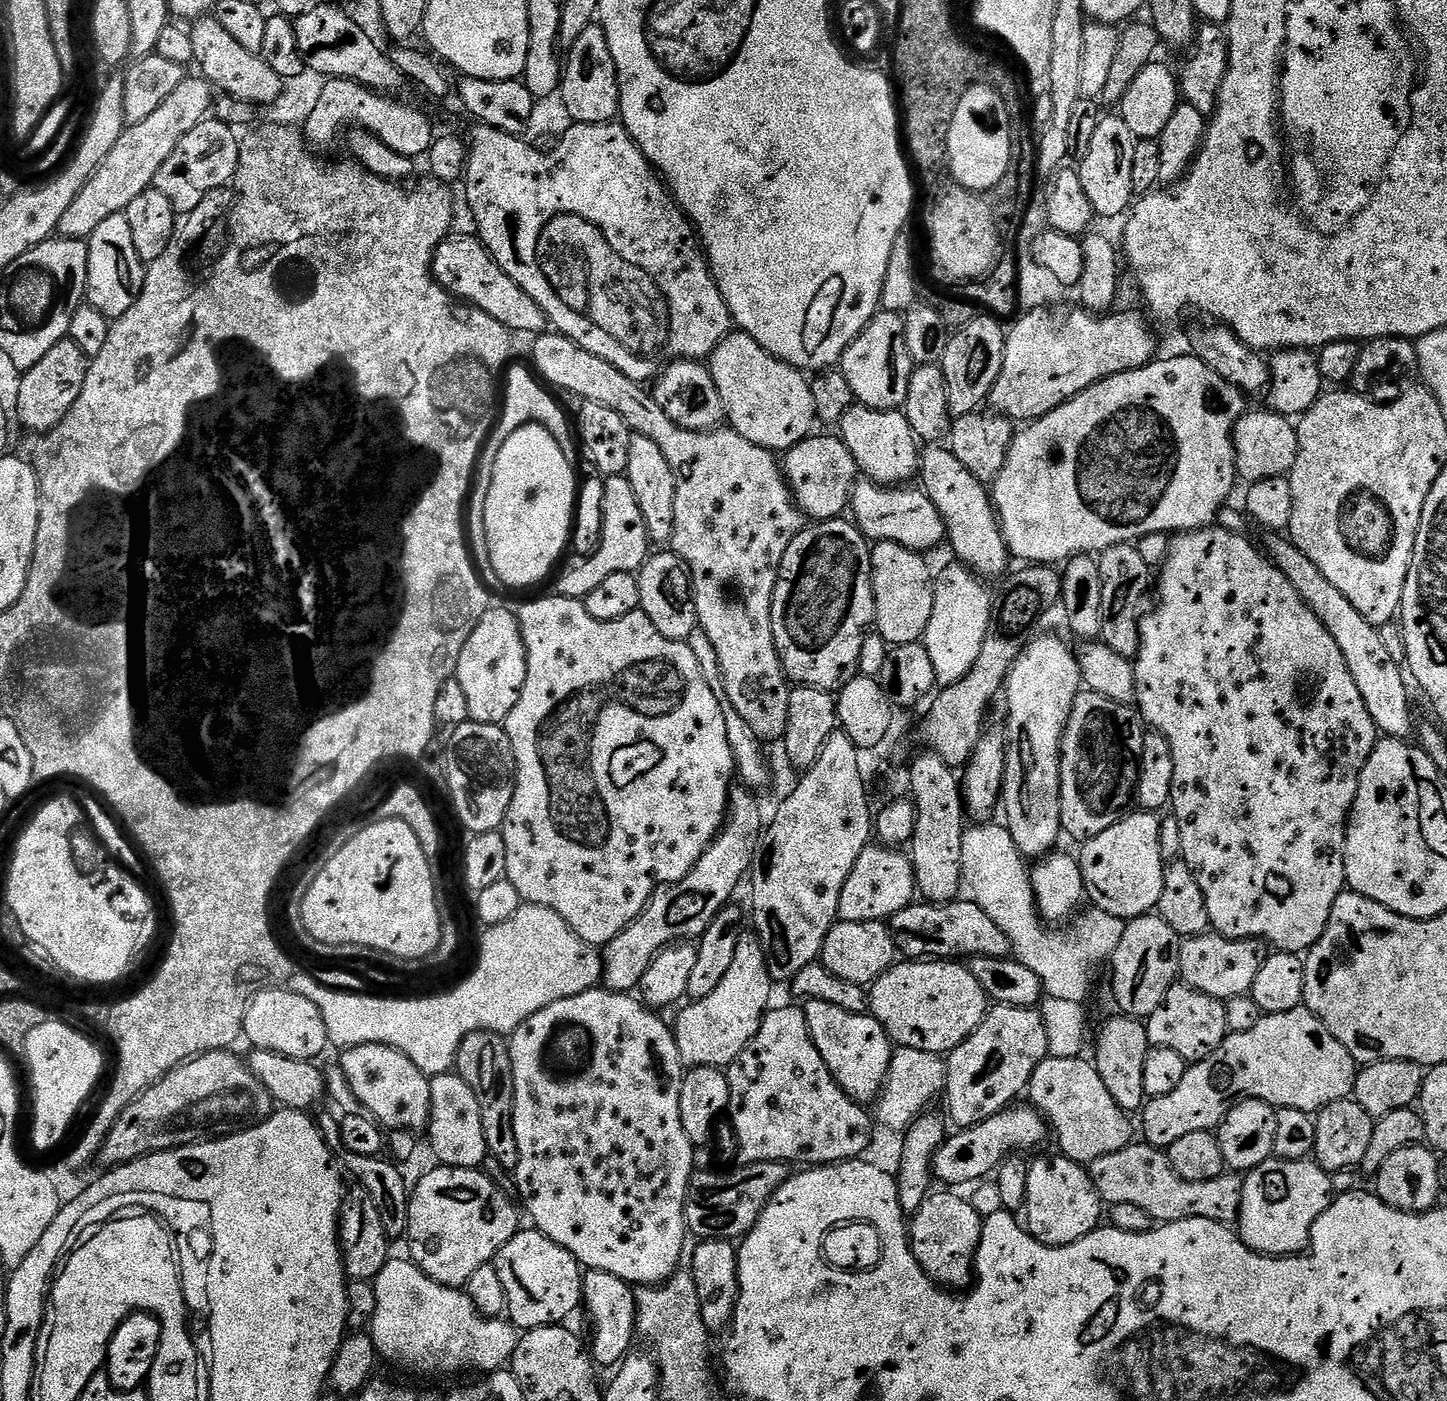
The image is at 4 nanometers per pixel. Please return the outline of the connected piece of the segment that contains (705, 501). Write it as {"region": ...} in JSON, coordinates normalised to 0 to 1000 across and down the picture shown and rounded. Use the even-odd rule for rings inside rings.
{"region":[[[373,238],[368,242],[370,243],[368,246],[368,258],[367,257],[367,259],[369,263],[369,259],[370,259],[371,263],[370,263],[370,265],[372,266],[372,271],[377,275],[381,276],[387,280],[399,281],[399,284],[405,284],[408,287],[422,290],[422,293],[424,293],[424,296],[430,296],[430,301],[433,301],[433,304],[436,305],[439,310],[446,311],[452,315],[455,315],[455,321],[457,321],[457,324],[460,324],[460,330],[463,330],[463,335],[466,335],[466,344],[467,345],[466,347],[466,381],[463,386],[463,391],[467,396],[471,398],[473,404],[475,405],[475,408],[478,410],[478,423],[480,424],[481,438],[482,438],[482,448],[483,450],[488,453],[488,455],[491,455],[491,458],[496,467],[496,475],[499,478],[499,487],[502,490],[502,498],[504,498],[504,504],[507,504],[507,507],[510,507],[510,512],[513,512],[513,515],[516,515],[516,518],[518,518],[518,521],[521,521],[521,524],[526,530],[531,530],[531,528],[541,529],[545,517],[545,510],[546,510],[546,486],[545,482],[542,480],[542,476],[538,470],[538,464],[535,461],[534,428],[535,427],[535,418],[536,418],[536,408],[539,406],[540,398],[543,395],[543,390],[546,390],[546,387],[556,377],[557,369],[551,363],[549,357],[547,356],[547,351],[545,348],[544,343],[542,342],[542,335],[537,323],[529,321],[527,318],[521,318],[521,315],[516,315],[516,313],[513,313],[513,310],[506,308],[505,305],[503,304],[498,304],[491,308],[478,308],[473,305],[469,305],[466,301],[463,301],[463,298],[460,298],[457,290],[455,290],[455,287],[451,284],[450,279],[444,273],[433,270],[433,267],[430,267],[430,264],[422,261],[422,258],[419,258],[419,256],[413,256],[413,253],[408,253],[408,250],[402,250],[394,241],[386,238],[379,239]]]}

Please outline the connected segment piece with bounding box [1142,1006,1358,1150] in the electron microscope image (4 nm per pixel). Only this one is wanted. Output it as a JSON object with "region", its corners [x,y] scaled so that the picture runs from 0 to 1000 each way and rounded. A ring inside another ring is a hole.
{"region":[[[900,718],[889,721],[886,724],[874,724],[873,727],[859,738],[849,737],[848,741],[832,757],[822,759],[817,772],[811,781],[795,783],[789,792],[791,797],[790,813],[798,819],[806,821],[814,812],[826,808],[838,808],[842,806],[855,785],[871,785],[880,791],[900,792],[905,795],[913,794],[919,787],[931,785],[935,782],[937,775],[938,760],[936,755],[916,735],[915,730],[905,720]]]}

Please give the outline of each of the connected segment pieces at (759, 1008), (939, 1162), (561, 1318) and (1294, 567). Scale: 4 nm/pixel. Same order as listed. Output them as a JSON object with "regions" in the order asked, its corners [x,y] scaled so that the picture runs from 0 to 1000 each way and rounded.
{"regions":[[[[512,667],[510,678],[507,678],[507,687],[502,692],[502,698],[496,701],[496,705],[488,712],[473,716],[467,725],[466,736],[470,757],[476,763],[502,763],[516,749],[516,747],[524,738],[524,732],[531,722],[535,700],[531,690],[527,675],[522,667]]],[[[697,789],[693,794],[690,794],[687,798],[684,798],[678,802],[674,802],[672,805],[667,805],[661,807],[661,811],[656,810],[652,817],[647,822],[644,827],[644,836],[646,842],[650,842],[652,847],[663,847],[661,845],[672,845],[679,839],[685,840],[688,834],[700,824],[710,824],[713,819],[716,819],[721,813],[725,813],[726,806],[721,797],[713,789],[702,791],[705,789]]],[[[370,878],[357,879],[350,889],[343,894],[341,901],[344,913],[350,924],[350,939],[357,949],[364,949],[378,945],[390,945],[397,934],[402,933],[404,926],[402,904],[394,895],[388,892],[377,881]]],[[[878,381],[875,384],[876,398],[883,407],[886,407],[886,410],[889,410],[891,418],[897,421],[900,430],[903,430],[903,433],[905,433],[905,435],[911,438],[911,444],[914,444],[914,447],[919,450],[919,455],[925,458],[925,464],[927,464],[927,470],[930,470],[930,475],[933,475],[936,490],[938,490],[938,495],[941,495],[941,501],[944,501],[944,507],[947,507],[947,512],[950,512],[952,523],[963,528],[973,528],[975,522],[976,525],[977,522],[976,500],[973,498],[974,486],[968,472],[964,471],[955,459],[954,448],[944,444],[944,441],[941,441],[941,438],[936,435],[933,427],[930,427],[927,421],[923,420],[914,410],[914,407],[911,407],[911,404],[908,404],[908,401],[905,401],[905,398],[903,398],[903,395],[894,390],[889,383]]]]}

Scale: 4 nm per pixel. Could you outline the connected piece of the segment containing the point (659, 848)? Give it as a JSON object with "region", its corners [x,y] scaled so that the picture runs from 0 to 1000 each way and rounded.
{"region":[[[379,424],[379,425],[375,426],[374,428],[368,428],[366,431],[361,432],[360,434],[358,434],[358,439],[361,458],[364,464],[364,490],[361,490],[361,498],[358,498],[358,504],[355,504],[355,507],[352,507],[352,510],[347,517],[349,524],[352,527],[352,532],[355,535],[357,542],[357,563],[355,570],[352,572],[352,578],[347,589],[350,601],[348,624],[355,635],[358,635],[362,645],[368,645],[375,647],[377,650],[383,650],[383,652],[386,652],[386,655],[388,655],[388,658],[391,658],[391,661],[394,661],[394,664],[397,664],[397,667],[399,667],[399,670],[402,670],[402,672],[410,675],[417,675],[422,673],[430,664],[433,664],[433,661],[435,661],[435,658],[438,658],[438,655],[441,655],[441,652],[444,652],[444,650],[448,645],[448,642],[453,637],[454,634],[467,631],[471,627],[474,627],[474,624],[477,624],[477,621],[480,621],[482,612],[485,612],[485,610],[492,603],[492,600],[498,596],[504,580],[503,568],[506,565],[509,554],[509,542],[504,535],[504,528],[502,527],[502,512],[499,512],[499,504],[496,501],[496,498],[493,498],[493,493],[491,490],[491,487],[488,487],[488,484],[485,484],[485,478],[482,475],[482,470],[480,470],[480,464],[477,464],[477,461],[472,457],[457,455],[457,453],[455,453],[455,449],[452,448],[452,444],[449,444],[449,441],[446,441],[446,438],[444,436],[436,437],[433,438],[433,441],[427,441],[424,444],[416,444],[413,441],[408,441],[405,433],[402,429]]]}

